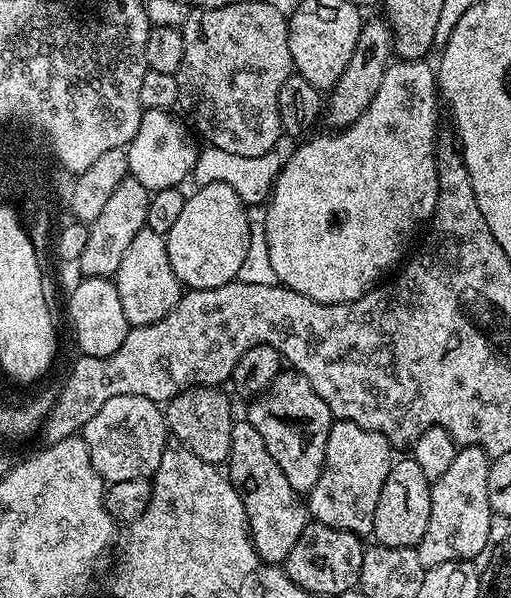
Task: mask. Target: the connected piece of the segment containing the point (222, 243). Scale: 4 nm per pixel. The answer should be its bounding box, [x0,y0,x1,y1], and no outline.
[167,183,249,289]

